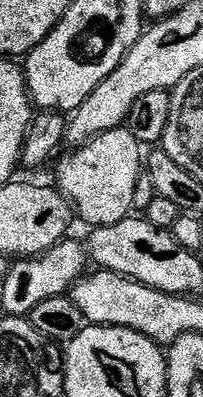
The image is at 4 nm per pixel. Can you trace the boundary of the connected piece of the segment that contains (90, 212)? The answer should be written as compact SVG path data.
M122 126L115 130L107 130L107 134L99 134L94 140L88 140L86 144L74 147L70 156L60 157L61 165L57 168L56 187L61 191L70 204L73 211L90 229L103 226L115 226L115 222L123 222L130 219L135 202L135 182L143 174L143 146L131 134L128 127Z

